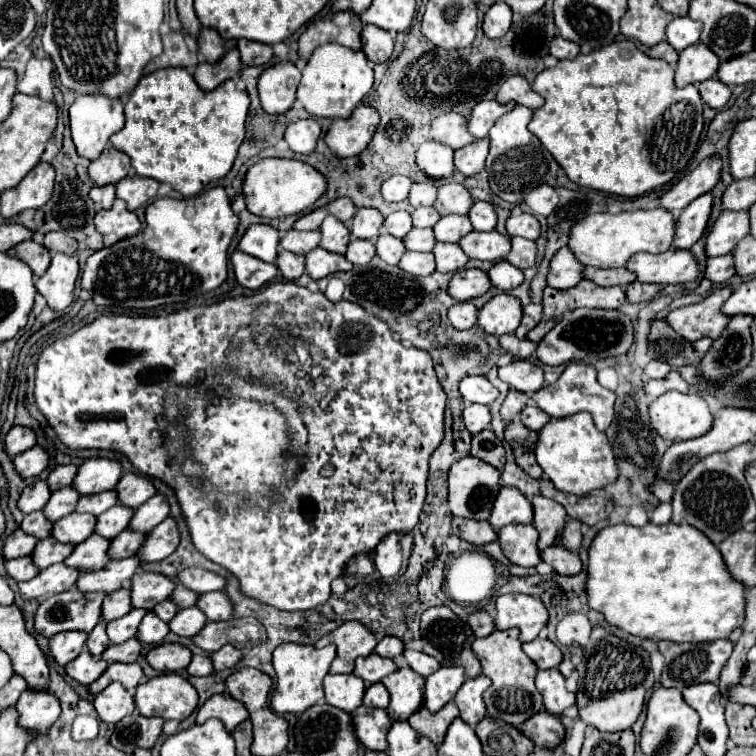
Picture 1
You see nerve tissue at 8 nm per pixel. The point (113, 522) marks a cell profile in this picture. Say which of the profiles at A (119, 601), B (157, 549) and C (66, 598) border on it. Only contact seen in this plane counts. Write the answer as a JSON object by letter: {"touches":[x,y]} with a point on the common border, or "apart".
{"A":"apart","B":"apart","C":"apart"}

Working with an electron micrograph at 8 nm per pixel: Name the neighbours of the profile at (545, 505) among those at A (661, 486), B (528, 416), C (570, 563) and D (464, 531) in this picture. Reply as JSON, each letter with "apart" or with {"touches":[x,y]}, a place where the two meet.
{"A":"apart","B":"apart","C":{"touches":[549,545]},"D":"apart"}

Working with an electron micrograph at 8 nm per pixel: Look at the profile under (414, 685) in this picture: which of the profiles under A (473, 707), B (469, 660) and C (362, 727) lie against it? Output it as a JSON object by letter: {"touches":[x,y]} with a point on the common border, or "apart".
{"A":"apart","B":"apart","C":{"touches":[389,714]}}

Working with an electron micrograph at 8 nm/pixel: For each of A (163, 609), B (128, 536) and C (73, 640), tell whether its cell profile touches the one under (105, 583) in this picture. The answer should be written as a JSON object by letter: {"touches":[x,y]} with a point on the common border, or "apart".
{"A":"apart","B":{"touches":[123,558]},"C":"apart"}

